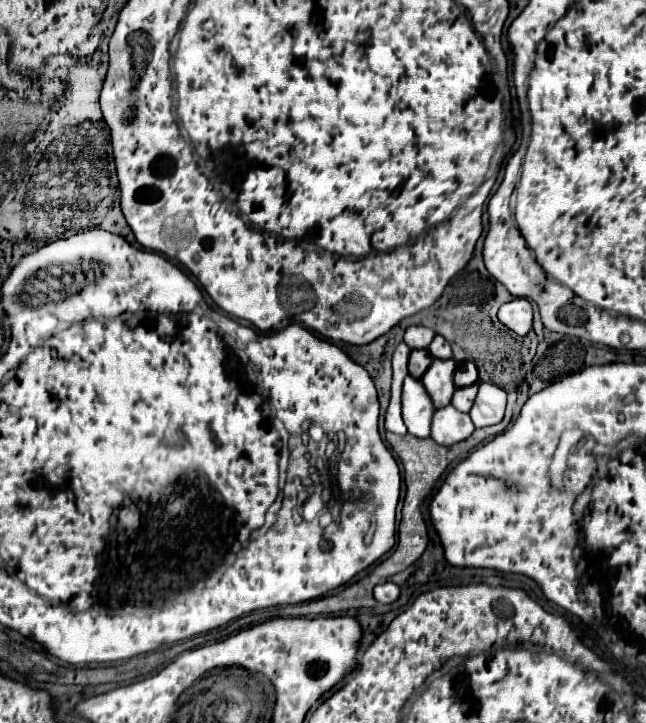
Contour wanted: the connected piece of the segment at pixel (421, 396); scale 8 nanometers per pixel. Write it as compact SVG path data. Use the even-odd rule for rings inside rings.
M407 376L403 384L403 420L409 434L429 438L435 406L421 380Z

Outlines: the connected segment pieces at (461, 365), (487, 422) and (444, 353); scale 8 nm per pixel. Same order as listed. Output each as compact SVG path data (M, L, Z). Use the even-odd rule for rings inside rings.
M457 362L455 370L455 386L471 386L477 382L477 368L473 362Z
M479 384L477 400L469 412L477 428L493 426L503 420L507 406L507 392L495 384Z
M435 336L433 342L431 342L431 346L429 346L429 354L433 358L441 358L441 360L451 358L451 346L447 344L447 340L443 336Z

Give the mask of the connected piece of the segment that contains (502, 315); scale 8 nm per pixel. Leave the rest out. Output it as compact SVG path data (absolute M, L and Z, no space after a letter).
M515 298L499 308L499 320L519 336L525 336L533 324L533 308L527 300Z

